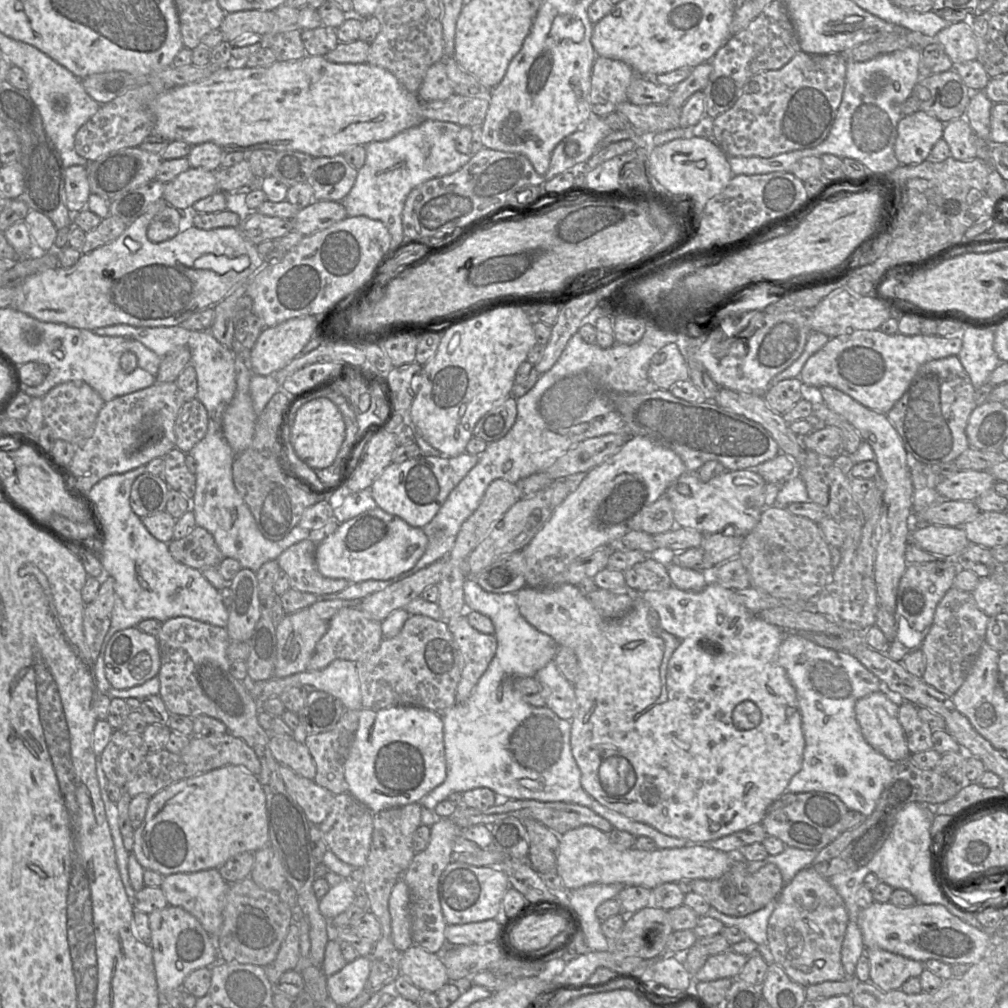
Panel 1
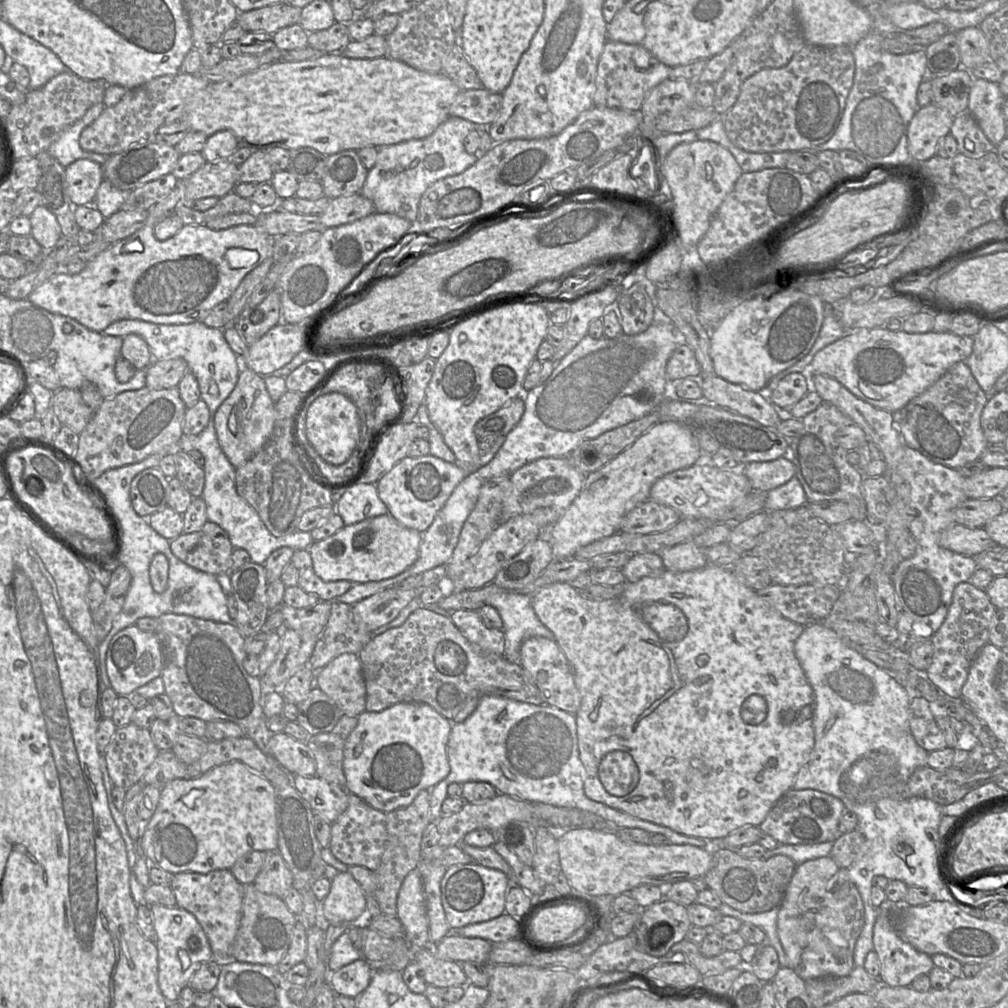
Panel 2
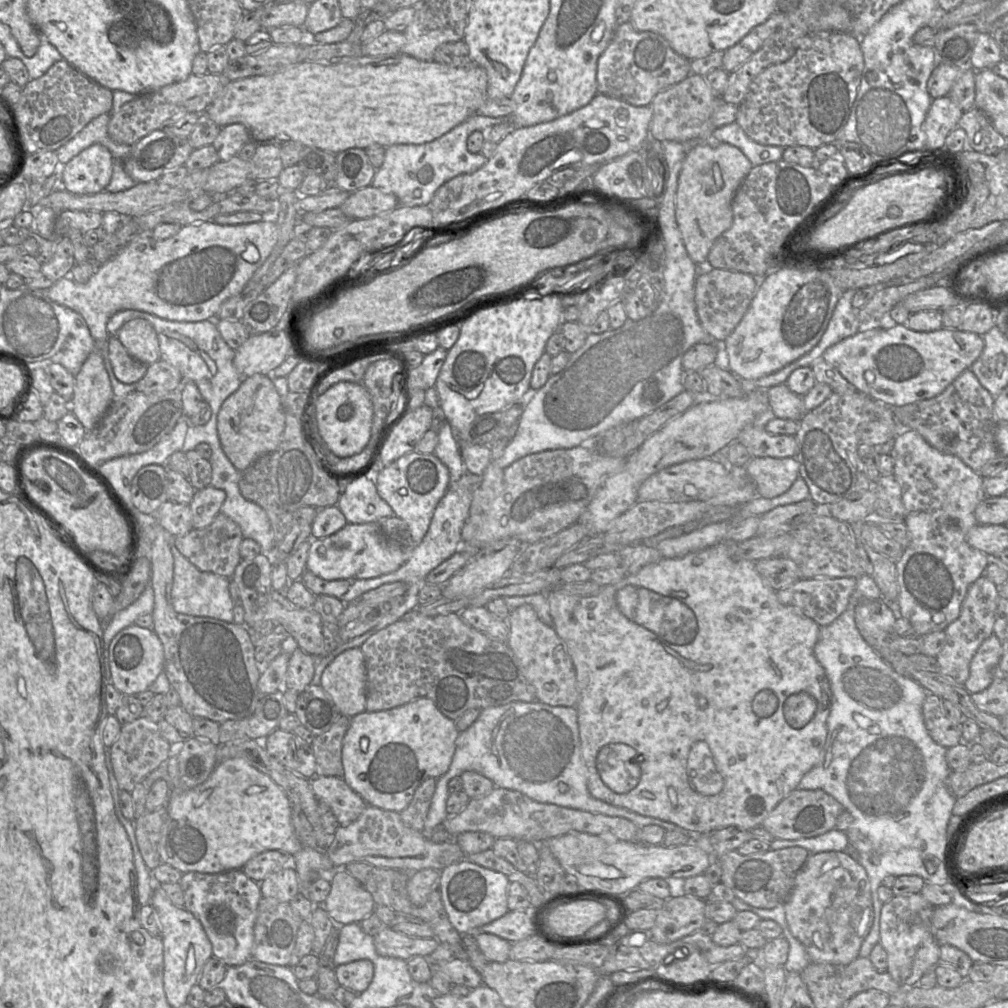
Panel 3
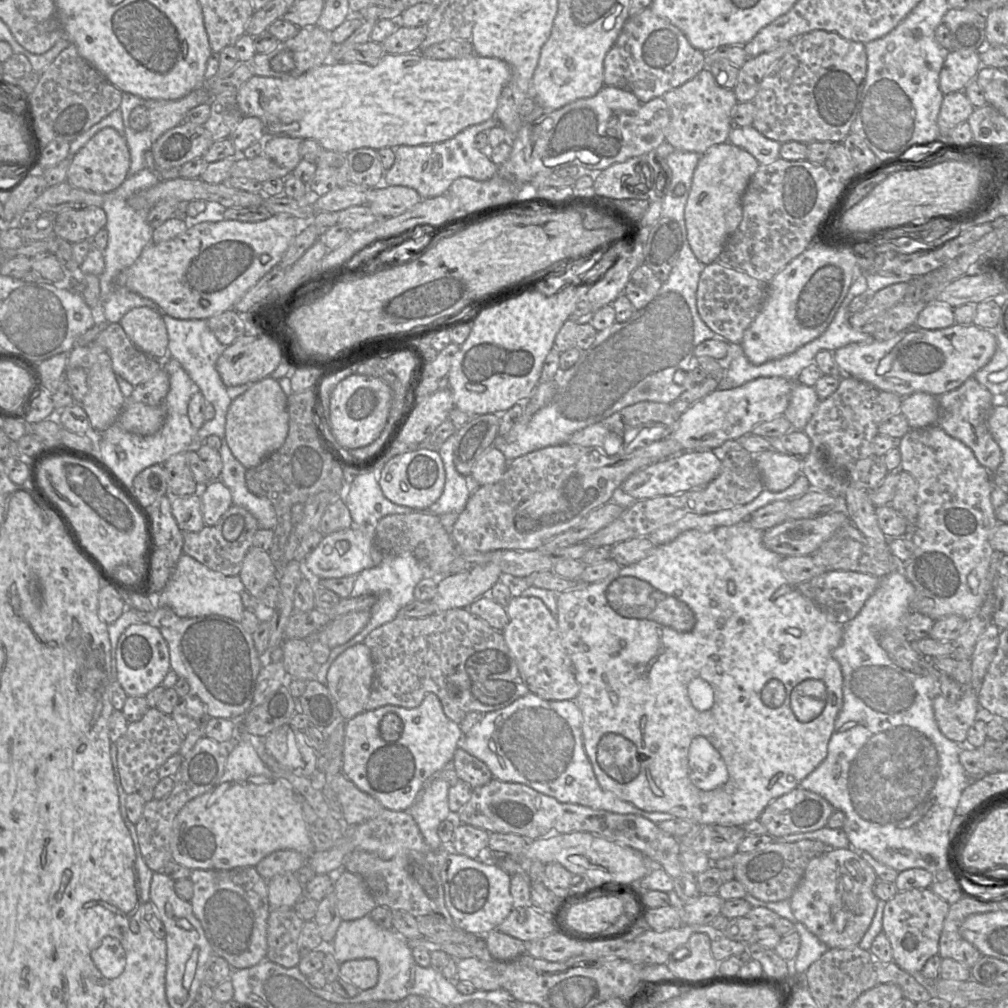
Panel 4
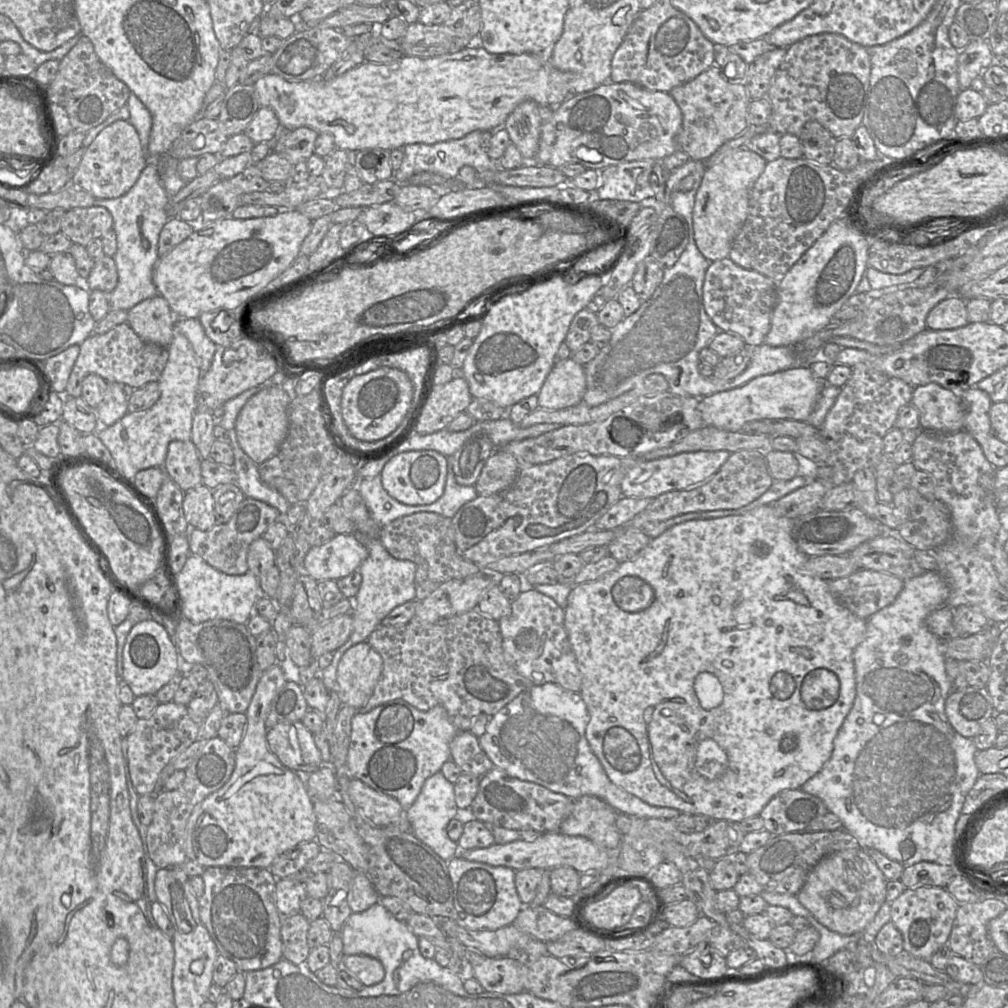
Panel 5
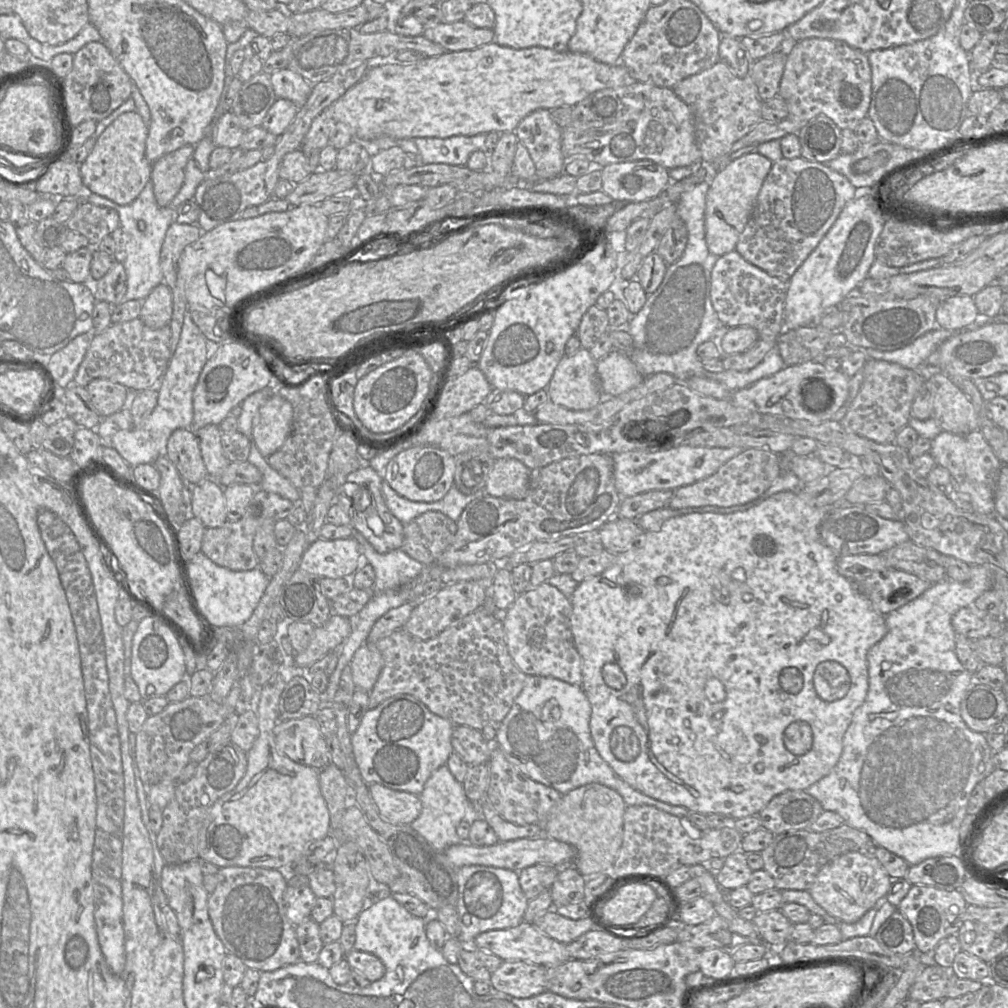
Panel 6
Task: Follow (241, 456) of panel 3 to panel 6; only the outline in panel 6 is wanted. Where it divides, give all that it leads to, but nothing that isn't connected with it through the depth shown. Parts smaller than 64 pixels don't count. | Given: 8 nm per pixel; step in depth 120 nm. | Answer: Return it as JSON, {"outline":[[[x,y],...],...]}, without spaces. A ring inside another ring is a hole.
{"outline":[[[274,393],[253,419],[252,440],[259,452],[268,458],[284,444],[292,425],[293,405]]]}

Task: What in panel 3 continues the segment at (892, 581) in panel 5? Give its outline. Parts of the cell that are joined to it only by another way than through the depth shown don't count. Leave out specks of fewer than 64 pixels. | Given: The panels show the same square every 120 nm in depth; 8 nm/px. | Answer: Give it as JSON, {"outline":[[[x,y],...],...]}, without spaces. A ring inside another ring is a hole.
{"outline":[[[855,577],[800,579],[787,588],[777,590],[776,595],[780,603],[798,608],[822,627],[831,624],[845,611],[856,586]]]}

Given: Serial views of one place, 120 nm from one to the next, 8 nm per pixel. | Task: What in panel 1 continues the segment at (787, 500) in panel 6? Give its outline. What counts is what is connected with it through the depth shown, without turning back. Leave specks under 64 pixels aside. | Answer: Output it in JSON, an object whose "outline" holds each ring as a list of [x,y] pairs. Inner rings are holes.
{"outline":[[[709,582],[701,591],[683,591],[674,586],[661,591],[647,591],[634,594],[634,604],[632,609],[624,616],[617,619],[606,619],[597,611],[597,609],[587,600],[587,598],[579,591],[579,589],[569,583],[564,583],[560,586],[551,589],[534,589],[524,587],[516,593],[516,601],[519,611],[523,618],[535,627],[540,632],[549,635],[553,638],[559,647],[564,646],[571,648],[578,659],[578,677],[574,684],[574,691],[577,699],[577,712],[570,720],[571,734],[570,744],[573,757],[581,771],[582,788],[597,802],[606,808],[623,814],[637,822],[641,822],[652,826],[661,833],[682,839],[692,841],[712,841],[724,837],[729,834],[737,833],[754,824],[762,822],[768,808],[778,799],[784,792],[787,792],[787,786],[791,778],[800,771],[803,763],[803,753],[805,747],[805,739],[802,731],[801,713],[798,706],[796,691],[791,684],[785,669],[780,665],[778,660],[779,647],[786,636],[786,632],[770,624],[756,614],[750,612],[742,605],[733,601],[733,589],[727,589],[715,582]]]}

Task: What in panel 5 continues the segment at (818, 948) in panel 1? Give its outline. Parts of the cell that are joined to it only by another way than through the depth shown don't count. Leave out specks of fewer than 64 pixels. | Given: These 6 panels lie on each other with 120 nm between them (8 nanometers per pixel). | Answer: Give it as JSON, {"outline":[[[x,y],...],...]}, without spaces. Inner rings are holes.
{"outline":[[[865,849],[843,850],[824,857],[816,864],[797,898],[829,930],[852,935],[863,932],[886,902],[887,882]]]}

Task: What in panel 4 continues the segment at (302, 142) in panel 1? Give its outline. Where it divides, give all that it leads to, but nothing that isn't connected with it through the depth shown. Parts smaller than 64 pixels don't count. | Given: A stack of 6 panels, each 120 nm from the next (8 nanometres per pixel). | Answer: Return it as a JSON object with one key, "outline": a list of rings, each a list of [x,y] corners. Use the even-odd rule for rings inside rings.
{"outline":[[[419,51],[404,54],[385,54],[376,64],[367,63],[344,63],[327,61],[306,73],[295,78],[274,78],[264,76],[252,76],[236,93],[239,108],[243,117],[257,117],[261,120],[266,137],[284,135],[293,138],[314,139],[323,149],[347,154],[358,148],[372,148],[379,150],[386,147],[430,145],[444,142],[453,138],[463,129],[482,123],[495,115],[498,99],[502,89],[511,77],[509,65],[493,57],[482,57],[475,53],[457,59],[430,59],[423,56]]]}

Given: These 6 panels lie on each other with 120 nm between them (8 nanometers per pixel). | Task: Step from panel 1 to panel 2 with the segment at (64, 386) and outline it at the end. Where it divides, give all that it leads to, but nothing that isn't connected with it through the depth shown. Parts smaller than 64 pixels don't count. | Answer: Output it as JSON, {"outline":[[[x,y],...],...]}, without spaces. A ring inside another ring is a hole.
{"outline":[[[59,388],[53,393],[51,407],[62,426],[80,434],[93,416],[92,410],[83,401],[79,390]]]}

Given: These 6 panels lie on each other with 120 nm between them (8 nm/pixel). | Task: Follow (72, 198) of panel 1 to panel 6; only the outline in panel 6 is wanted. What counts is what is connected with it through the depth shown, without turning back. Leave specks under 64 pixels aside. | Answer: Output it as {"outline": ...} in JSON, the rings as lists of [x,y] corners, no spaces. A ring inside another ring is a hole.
{"outline":[[[136,111],[123,113],[110,124],[80,165],[86,193],[98,194],[119,205],[133,202],[151,180],[153,163],[145,155],[147,137],[148,126]]]}

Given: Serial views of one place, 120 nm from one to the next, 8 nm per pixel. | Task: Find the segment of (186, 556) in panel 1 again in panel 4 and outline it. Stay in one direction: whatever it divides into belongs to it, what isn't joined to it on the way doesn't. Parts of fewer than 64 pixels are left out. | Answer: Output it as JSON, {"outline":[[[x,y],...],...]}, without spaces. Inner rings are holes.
{"outline":[[[232,505],[215,525],[204,526],[199,532],[183,532],[182,551],[212,571],[237,576],[246,553],[252,547],[254,534],[259,529],[258,521],[250,512]]]}

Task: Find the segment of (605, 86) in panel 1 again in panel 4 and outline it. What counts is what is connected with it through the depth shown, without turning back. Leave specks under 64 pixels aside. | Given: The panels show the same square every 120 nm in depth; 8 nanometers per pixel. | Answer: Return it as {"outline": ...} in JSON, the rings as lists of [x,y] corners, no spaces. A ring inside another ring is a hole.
{"outline":[[[650,6],[629,17],[604,59],[604,85],[626,90],[641,102],[681,86],[705,68],[705,53],[695,49],[680,29],[655,15]]]}

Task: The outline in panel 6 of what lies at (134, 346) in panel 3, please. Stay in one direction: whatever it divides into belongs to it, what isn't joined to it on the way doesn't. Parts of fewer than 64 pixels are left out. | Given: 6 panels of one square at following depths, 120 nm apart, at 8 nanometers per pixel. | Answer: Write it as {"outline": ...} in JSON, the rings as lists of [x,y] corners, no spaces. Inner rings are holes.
{"outline":[[[162,282],[143,300],[139,319],[149,328],[159,329],[170,324],[172,313],[172,293]]]}

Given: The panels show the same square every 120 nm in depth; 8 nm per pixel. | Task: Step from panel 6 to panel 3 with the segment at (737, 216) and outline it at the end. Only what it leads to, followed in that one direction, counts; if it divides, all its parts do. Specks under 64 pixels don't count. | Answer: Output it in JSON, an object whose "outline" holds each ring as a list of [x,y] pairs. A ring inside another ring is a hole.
{"outline":[[[703,141],[685,157],[678,177],[675,216],[689,257],[695,264],[707,261],[711,247],[733,221],[732,201],[752,163],[737,147]]]}

